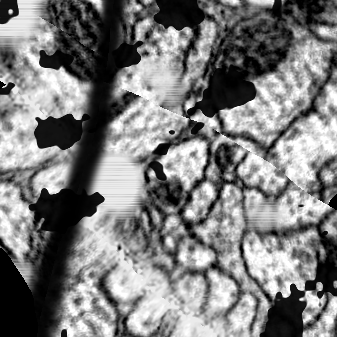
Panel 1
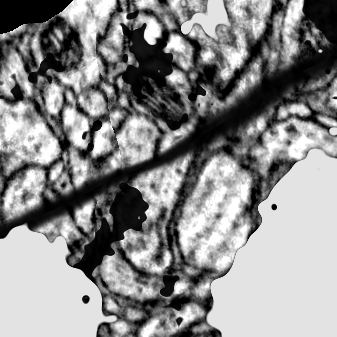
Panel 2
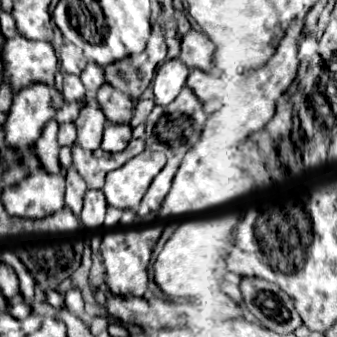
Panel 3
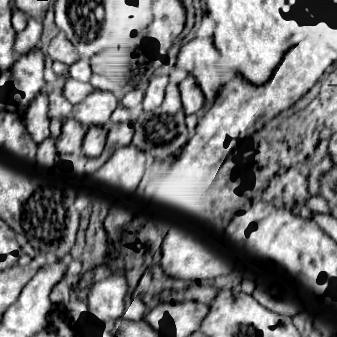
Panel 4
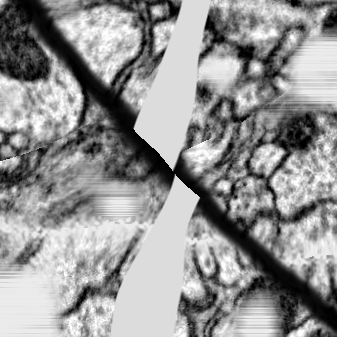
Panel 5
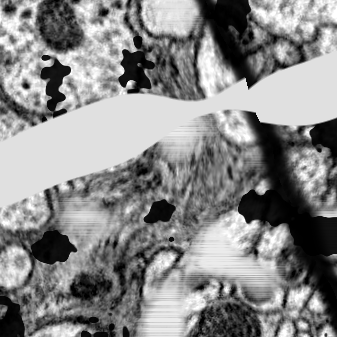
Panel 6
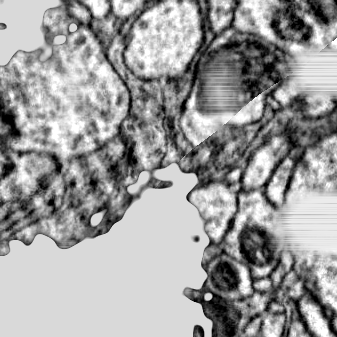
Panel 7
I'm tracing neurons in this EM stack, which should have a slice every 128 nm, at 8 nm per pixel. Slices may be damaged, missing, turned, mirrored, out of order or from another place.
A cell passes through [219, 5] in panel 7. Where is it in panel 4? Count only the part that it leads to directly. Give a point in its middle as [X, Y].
[105, 302]

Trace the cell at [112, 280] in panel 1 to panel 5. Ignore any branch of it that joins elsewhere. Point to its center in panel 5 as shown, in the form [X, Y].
[207, 265]

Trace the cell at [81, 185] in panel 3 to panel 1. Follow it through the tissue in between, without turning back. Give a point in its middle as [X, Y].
[229, 149]

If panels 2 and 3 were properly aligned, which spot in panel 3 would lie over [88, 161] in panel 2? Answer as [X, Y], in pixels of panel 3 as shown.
[92, 141]

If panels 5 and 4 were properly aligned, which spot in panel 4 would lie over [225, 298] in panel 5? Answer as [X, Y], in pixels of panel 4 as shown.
[176, 58]

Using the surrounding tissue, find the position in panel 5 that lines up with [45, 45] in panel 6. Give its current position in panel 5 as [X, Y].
[6, 62]

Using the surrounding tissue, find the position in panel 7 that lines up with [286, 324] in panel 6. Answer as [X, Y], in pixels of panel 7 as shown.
[259, 304]

